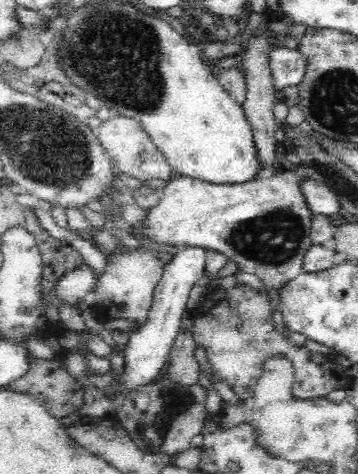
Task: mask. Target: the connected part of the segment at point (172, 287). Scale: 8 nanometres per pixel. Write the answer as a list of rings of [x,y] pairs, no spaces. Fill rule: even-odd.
[[[183,245],[171,256],[171,260],[164,264],[162,277],[153,293],[152,305],[148,312],[145,327],[131,332],[127,346],[123,348],[122,356],[125,360],[125,376],[120,381],[126,384],[126,391],[135,390],[138,386],[153,383],[165,363],[168,362],[169,352],[173,346],[189,291],[204,276],[207,249],[205,247]]]

